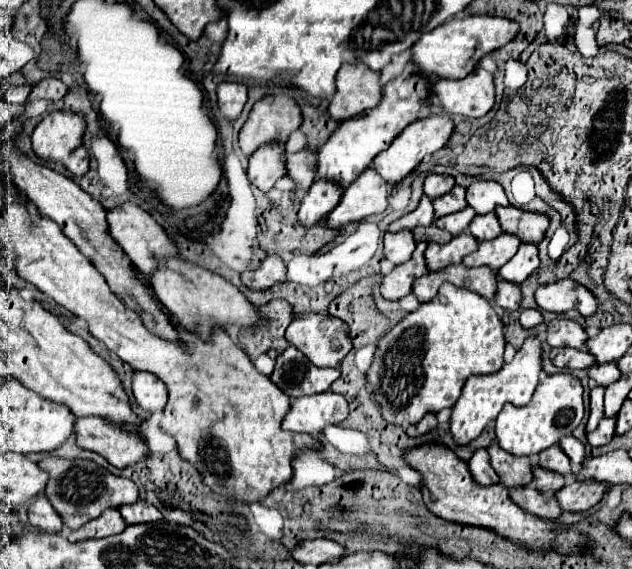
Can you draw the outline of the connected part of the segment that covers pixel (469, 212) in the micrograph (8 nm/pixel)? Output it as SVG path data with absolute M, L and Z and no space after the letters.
M466 207L466 209L462 209L462 211L458 211L458 213L452 213L452 215L446 215L446 217L440 217L434 225L440 227L440 229L446 229L450 235L460 235L462 231L468 229L468 225L470 225L470 221L472 221L474 217L476 217L474 209Z

